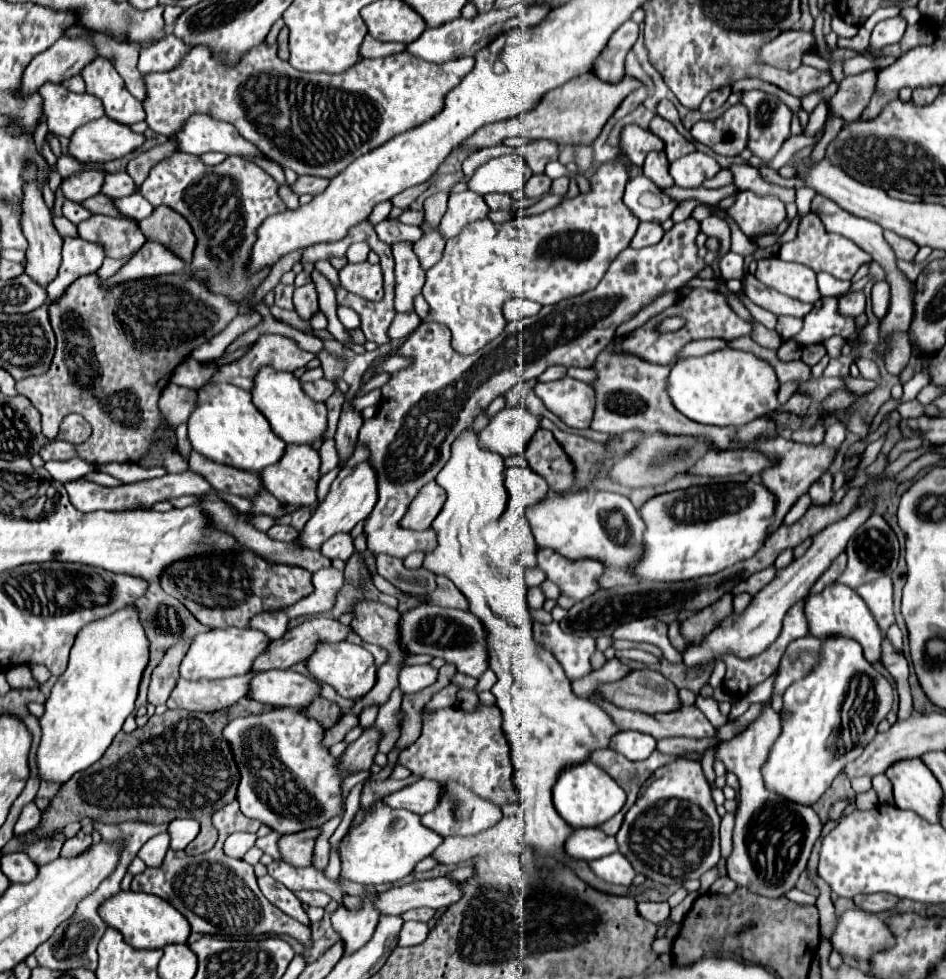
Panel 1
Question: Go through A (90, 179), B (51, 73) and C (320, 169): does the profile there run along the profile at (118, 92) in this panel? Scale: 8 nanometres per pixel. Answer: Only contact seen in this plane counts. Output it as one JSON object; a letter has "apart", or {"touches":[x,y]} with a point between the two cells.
{"A":"apart","B":{"touches":[86,64]},"C":{"touches":[143,109]}}

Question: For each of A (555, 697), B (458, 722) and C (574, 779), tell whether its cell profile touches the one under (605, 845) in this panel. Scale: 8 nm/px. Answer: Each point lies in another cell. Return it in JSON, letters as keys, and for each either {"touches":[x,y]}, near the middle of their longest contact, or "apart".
{"A":{"touches":[565,839]},"B":"apart","C":{"touches":[585,827]}}

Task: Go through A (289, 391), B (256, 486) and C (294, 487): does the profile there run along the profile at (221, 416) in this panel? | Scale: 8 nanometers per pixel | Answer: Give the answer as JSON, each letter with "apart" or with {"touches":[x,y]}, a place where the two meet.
{"A":{"touches":[266,419]},"B":{"touches":[225,464]},"C":{"touches":[276,462]}}

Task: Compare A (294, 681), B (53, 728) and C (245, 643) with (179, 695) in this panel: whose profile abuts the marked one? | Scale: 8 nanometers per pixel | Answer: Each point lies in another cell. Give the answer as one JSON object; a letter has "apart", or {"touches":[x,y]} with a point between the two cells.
{"A":{"touches":[251,682]},"B":"apart","C":{"touches":[215,679]}}

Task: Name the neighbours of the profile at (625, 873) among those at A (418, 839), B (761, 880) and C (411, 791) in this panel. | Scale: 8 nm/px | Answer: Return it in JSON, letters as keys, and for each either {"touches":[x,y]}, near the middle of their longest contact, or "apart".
{"A":"apart","B":"apart","C":"apart"}

